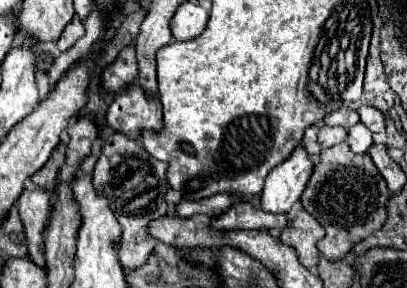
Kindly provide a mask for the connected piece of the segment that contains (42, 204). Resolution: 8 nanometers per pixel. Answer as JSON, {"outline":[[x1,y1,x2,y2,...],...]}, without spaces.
{"outline":[[42,189,34,191,22,191,18,199,18,211,26,229,26,239,28,239,28,251,32,261,46,269,46,259,44,259,44,229,50,223,52,217,52,201,50,193]]}

